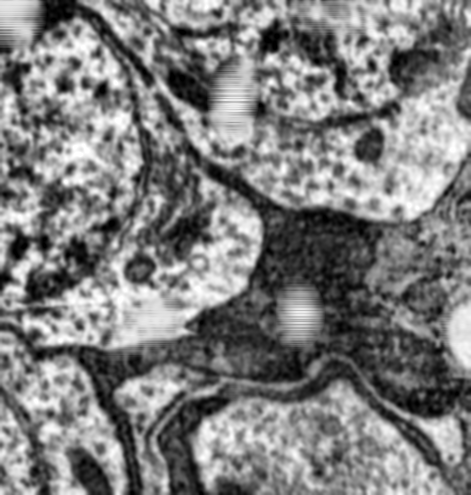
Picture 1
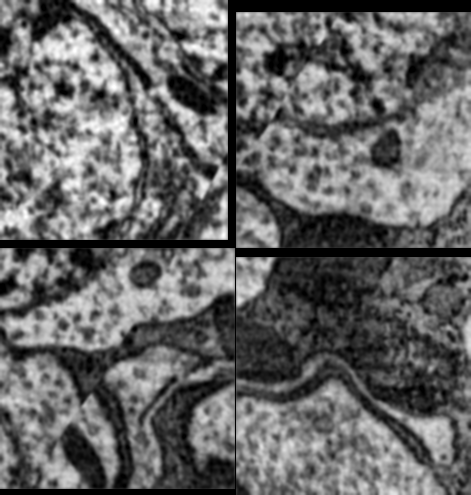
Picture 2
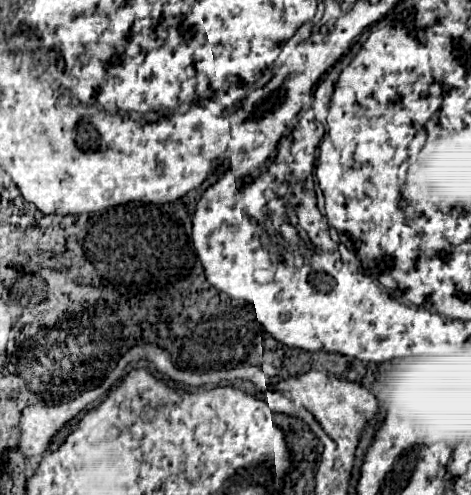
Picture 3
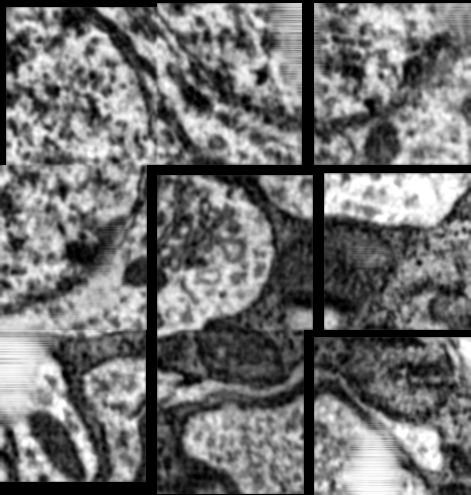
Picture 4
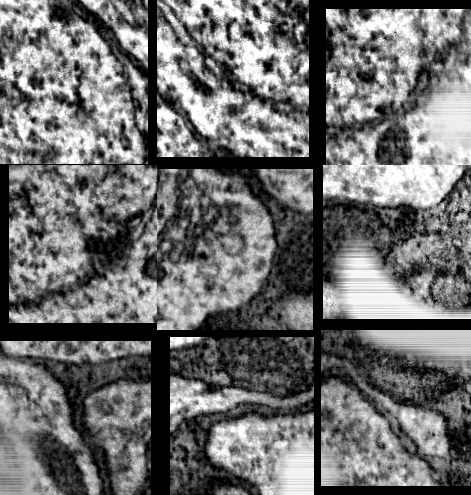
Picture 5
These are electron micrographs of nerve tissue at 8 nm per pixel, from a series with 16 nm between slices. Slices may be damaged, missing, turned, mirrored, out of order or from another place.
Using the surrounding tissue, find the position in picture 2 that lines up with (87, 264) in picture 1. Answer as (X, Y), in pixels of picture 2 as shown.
(92, 268)

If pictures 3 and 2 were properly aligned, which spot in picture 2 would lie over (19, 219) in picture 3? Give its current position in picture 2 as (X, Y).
(454, 232)

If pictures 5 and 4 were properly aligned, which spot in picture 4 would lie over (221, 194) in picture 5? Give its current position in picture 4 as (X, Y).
(221, 201)

